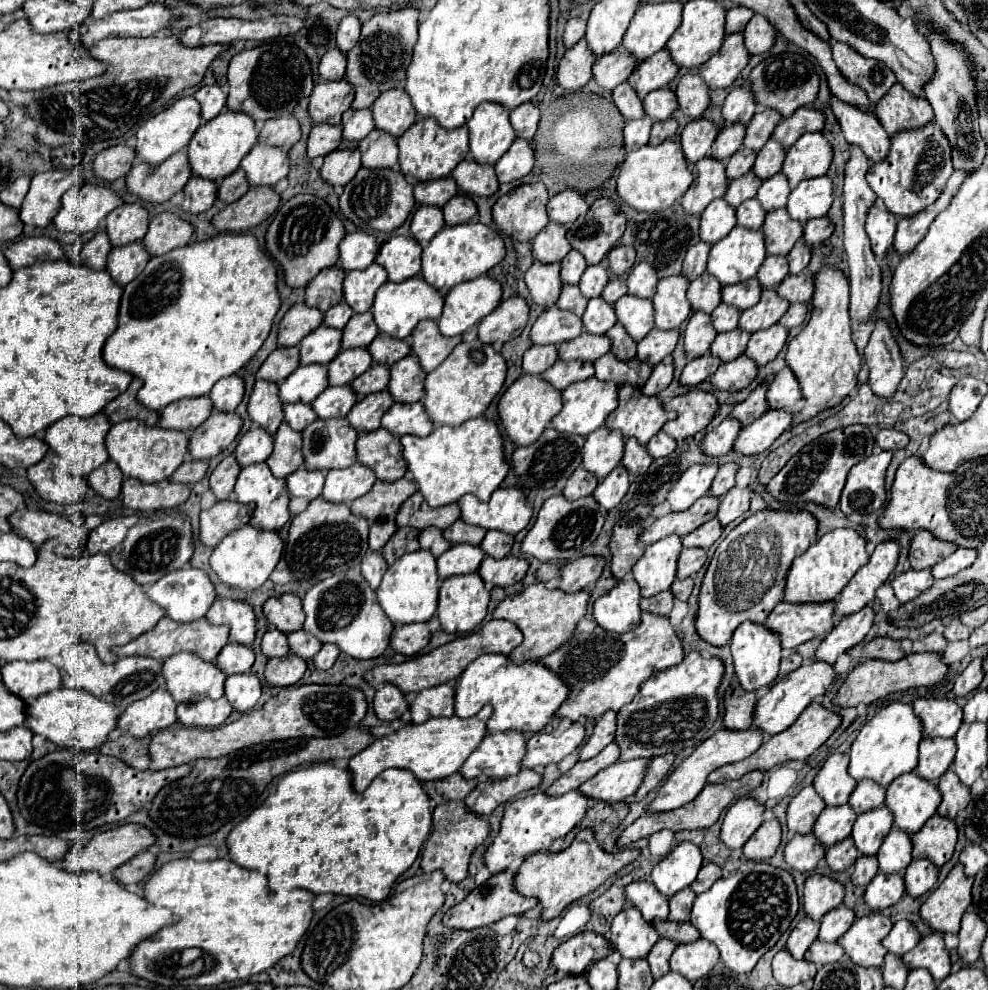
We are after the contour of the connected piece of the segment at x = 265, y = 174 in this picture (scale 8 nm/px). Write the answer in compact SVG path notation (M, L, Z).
M257 143L241 161L241 169L251 187L273 187L279 179L287 177L287 149Z

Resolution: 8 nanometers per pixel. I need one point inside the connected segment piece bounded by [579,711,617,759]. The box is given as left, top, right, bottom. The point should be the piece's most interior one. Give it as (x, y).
(604, 733)

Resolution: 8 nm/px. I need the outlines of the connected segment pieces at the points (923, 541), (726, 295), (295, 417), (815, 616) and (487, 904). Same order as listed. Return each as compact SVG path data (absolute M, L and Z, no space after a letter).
M921 529L915 533L911 539L911 549L909 549L909 561L915 571L921 571L925 567L937 565L941 559L951 555L955 551L955 543L941 541L937 539L931 531Z
M749 279L747 283L737 283L735 287L723 287L721 289L721 299L727 305L737 307L739 311L745 311L753 307L761 297L761 287L757 279Z
M291 403L283 407L285 413L285 423L293 429L293 431L303 431L303 427L307 427L309 423L313 423L317 419L317 415L313 413L311 405L303 405L303 403Z
M783 601L771 611L765 625L781 635L783 649L797 649L799 645L815 637L825 637L831 633L835 625L835 601L823 601L823 603L787 603Z
M511 871L495 873L489 881L475 887L461 903L457 903L453 909L449 909L443 917L443 923L449 927L455 927L455 929L475 929L475 927L497 923L499 919L503 919L507 915L521 915L521 913L533 909L537 905L537 899L519 895L515 891L513 883L515 883L515 873L511 873Z

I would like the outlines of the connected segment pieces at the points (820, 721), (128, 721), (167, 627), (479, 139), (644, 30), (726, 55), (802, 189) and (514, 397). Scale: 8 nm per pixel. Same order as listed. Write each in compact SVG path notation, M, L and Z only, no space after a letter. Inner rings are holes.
M811 703L807 707L807 711L803 711L799 715L799 719L785 731L777 733L777 735L771 735L751 757L743 759L743 761L737 761L737 763L729 763L729 765L723 765L719 767L717 771L713 771L709 775L709 783L721 783L721 781L727 781L727 779L739 779L743 777L745 773L753 771L753 769L761 769L761 771L769 771L771 767L779 765L779 763L785 763L785 761L791 761L791 759L807 759L815 749L819 749L829 737L831 733L841 725L841 715L839 713L833 713L829 709L825 709L821 703Z
M159 687L147 699L139 699L129 705L117 717L117 729L133 735L135 739L143 739L153 731L171 727L175 723L175 707L177 703L171 699L169 691Z
M163 617L151 631L147 631L145 635L133 639L131 643L123 645L123 647L113 647L113 653L117 657L129 657L129 655L143 655L143 657L151 657L151 659L167 659L175 653L181 653L181 651L189 651L189 653L195 653L197 657L201 657L203 661L213 661L217 659L221 647L225 647L227 643L227 627L219 625L209 625L205 619L199 619L199 623L187 623L187 625L181 625L181 623L175 623L167 617Z
M481 103L467 123L469 153L481 165L493 165L515 141L515 131L509 123L509 111L497 103Z
M679 1L641 5L623 35L621 47L637 61L649 59L651 55L661 51L667 39L673 35L681 19L681 9L683 3Z
M731 33L725 35L721 49L699 67L699 77L709 85L709 89L723 89L733 85L747 61L749 55L743 47L743 33Z
M815 177L799 183L787 201L787 211L791 219L797 219L801 223L815 219L815 217L825 217L833 203L833 185L827 177Z
M521 375L513 385L505 389L497 403L497 413L507 437L515 447L527 447L539 439L543 429L561 409L561 393L555 391L547 381L535 375Z

